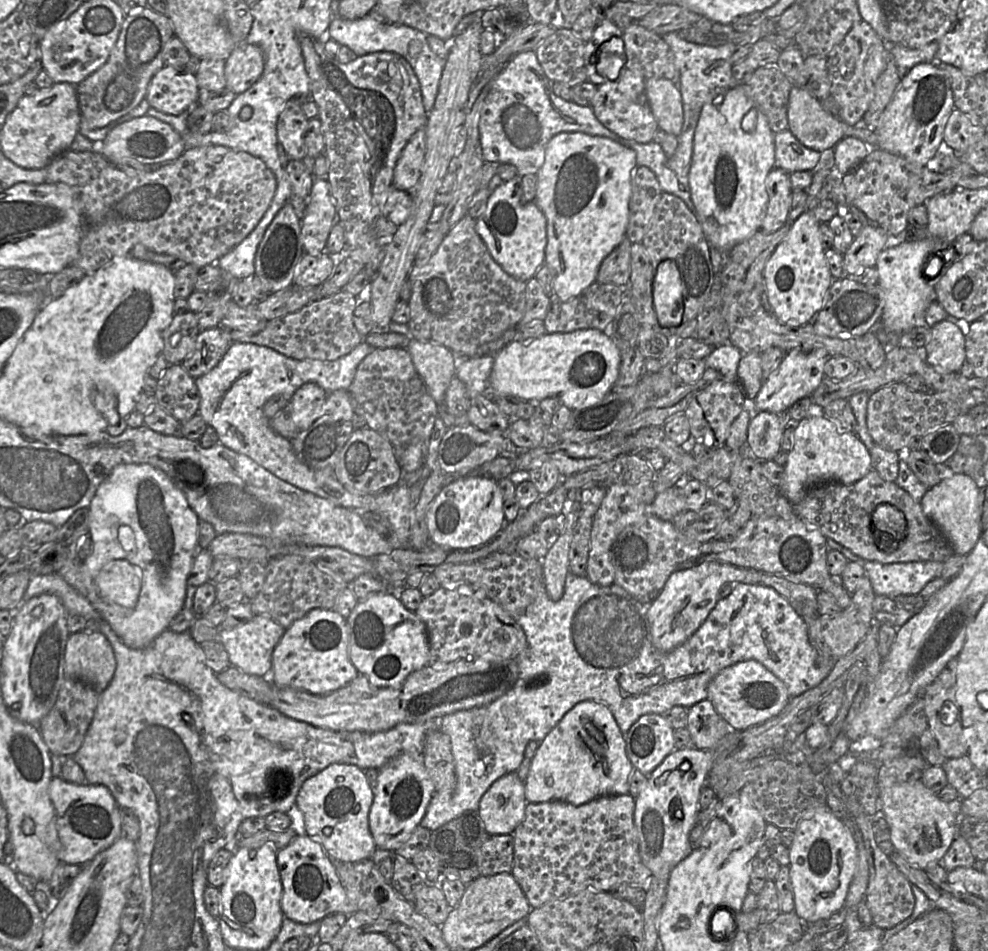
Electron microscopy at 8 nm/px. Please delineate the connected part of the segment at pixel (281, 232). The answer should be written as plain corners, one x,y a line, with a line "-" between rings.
290,201
284,204
267,227
259,243
254,265
257,275
270,293
283,290
294,283
298,264
304,255
301,233
301,219

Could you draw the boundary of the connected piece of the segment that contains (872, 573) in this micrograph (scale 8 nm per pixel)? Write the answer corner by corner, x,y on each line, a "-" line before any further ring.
827,539
827,543
830,549
841,552
849,561
863,566
876,595
917,595
931,580
940,577
943,569
943,563
934,561
890,564
867,561
833,539

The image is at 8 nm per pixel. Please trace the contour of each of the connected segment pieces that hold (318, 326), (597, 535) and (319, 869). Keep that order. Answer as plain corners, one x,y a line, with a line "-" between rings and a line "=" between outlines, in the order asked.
341,290
333,295
312,301
294,313
269,320
266,327
259,332
231,330
230,335
233,342
253,343
266,346
296,360
317,359
334,361
350,353
364,340
356,330
353,321
353,314
357,303
358,297
353,296
345,290
=
652,482
613,485
607,489
597,513
592,517
586,577
593,584
606,587
614,583
615,570
610,557
611,546
627,526
637,523
649,513
650,505
656,496
651,484
=
297,835
286,847
279,849
277,864
283,887
281,909
285,917
309,924
335,913
349,916
357,911
340,883
334,861
327,856
321,845
309,836

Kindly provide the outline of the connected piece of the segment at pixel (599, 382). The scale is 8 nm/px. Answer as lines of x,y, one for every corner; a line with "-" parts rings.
598,329
545,333
530,341
514,339
494,355
490,397
511,395
528,402
554,397
570,410
591,407
612,390
620,363
619,349

